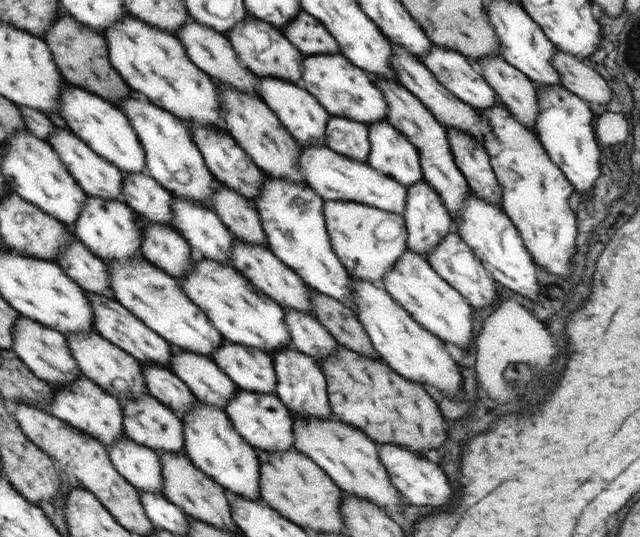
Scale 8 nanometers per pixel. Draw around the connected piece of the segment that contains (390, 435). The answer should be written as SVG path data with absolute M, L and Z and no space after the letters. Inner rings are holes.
M341 344L335 351L321 362L321 371L328 382L329 405L335 418L351 424L365 432L376 442L394 442L400 446L410 448L412 452L426 454L426 450L434 450L446 440L446 430L444 430L444 418L440 416L440 410L436 402L428 396L424 385L417 382L410 382L402 376L398 376L385 362L372 357L358 354Z

